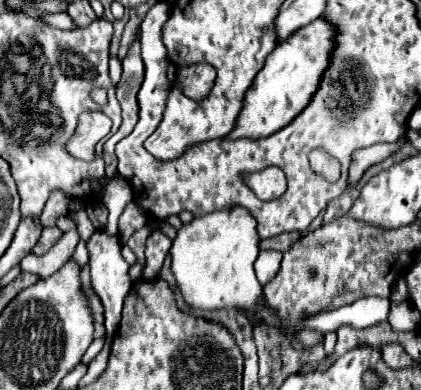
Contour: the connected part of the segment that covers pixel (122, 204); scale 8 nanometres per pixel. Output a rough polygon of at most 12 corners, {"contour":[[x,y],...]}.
{"contour":[[114,176],[103,192],[108,234],[117,235],[118,219],[133,200],[125,179]]}

